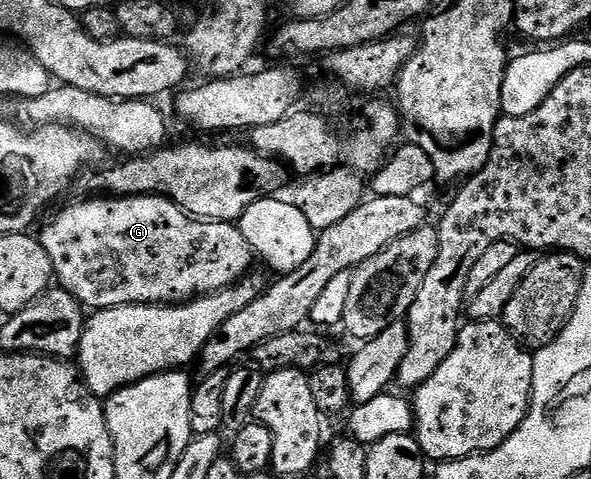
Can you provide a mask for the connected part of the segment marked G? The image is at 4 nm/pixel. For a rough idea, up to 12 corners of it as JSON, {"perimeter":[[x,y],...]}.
{"perimeter":[[93,195],[39,232],[86,310],[176,305],[250,276],[236,224]]}

